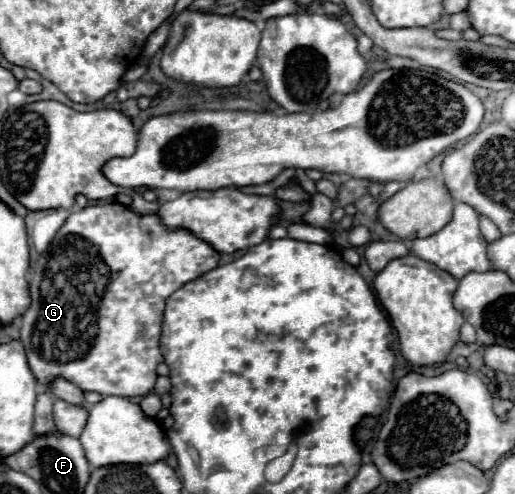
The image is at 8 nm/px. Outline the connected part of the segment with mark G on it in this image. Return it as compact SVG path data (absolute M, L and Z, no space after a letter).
M107 202L107 204L93 204L87 206L79 212L69 214L69 218L65 220L65 224L59 228L59 232L55 234L53 242L49 244L49 248L41 254L33 274L31 274L31 306L29 310L23 314L23 324L21 324L21 342L25 346L27 352L27 362L29 368L33 372L33 376L37 378L39 384L45 386L45 390L51 390L53 380L63 378L73 382L75 386L79 386L85 392L99 392L103 396L123 396L123 398L137 398L137 396L145 396L155 388L155 380L157 380L157 364L163 362L163 354L161 354L161 326L163 326L163 312L165 312L165 302L167 298L179 290L183 284L187 284L189 280L199 278L201 274L217 268L219 264L219 254L213 250L211 244L207 244L205 240L197 238L195 234L191 234L185 228L169 228L161 222L159 214L143 214L137 216L135 212L127 210L123 204L119 202Z

